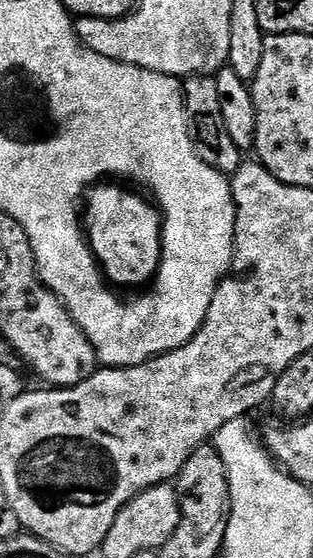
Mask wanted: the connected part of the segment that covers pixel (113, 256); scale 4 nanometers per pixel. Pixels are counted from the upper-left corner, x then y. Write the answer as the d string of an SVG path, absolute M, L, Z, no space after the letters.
M118 184L106 185L95 185L87 193L84 206L84 230L87 241L109 283L120 286L138 286L134 288L143 287L153 281L162 258L161 213L149 199L146 201L142 197L118 187L121 186Z

